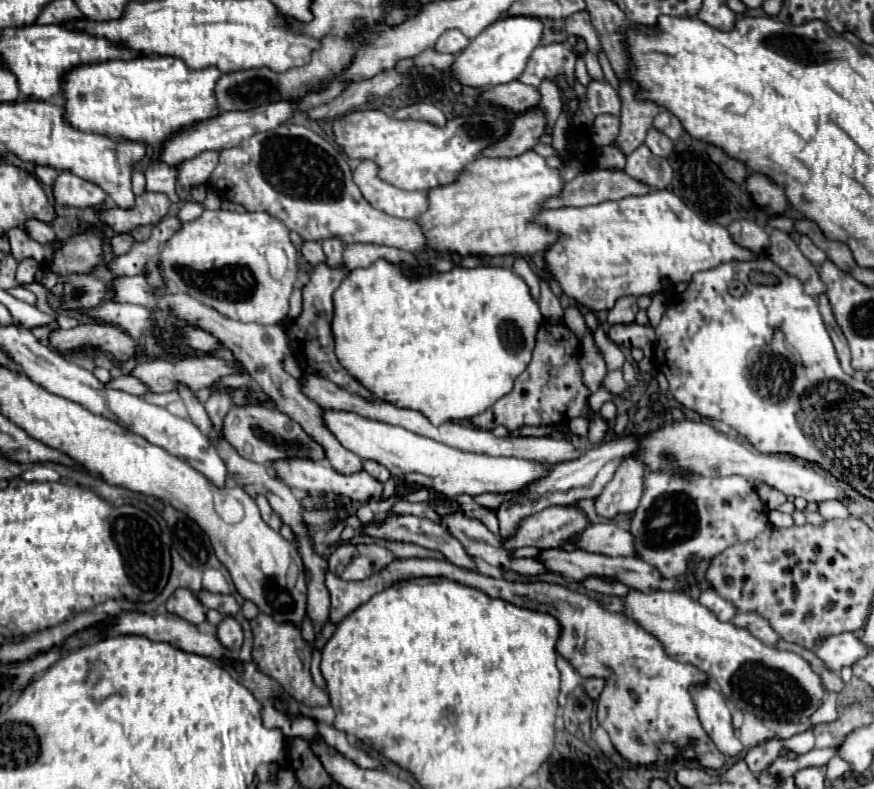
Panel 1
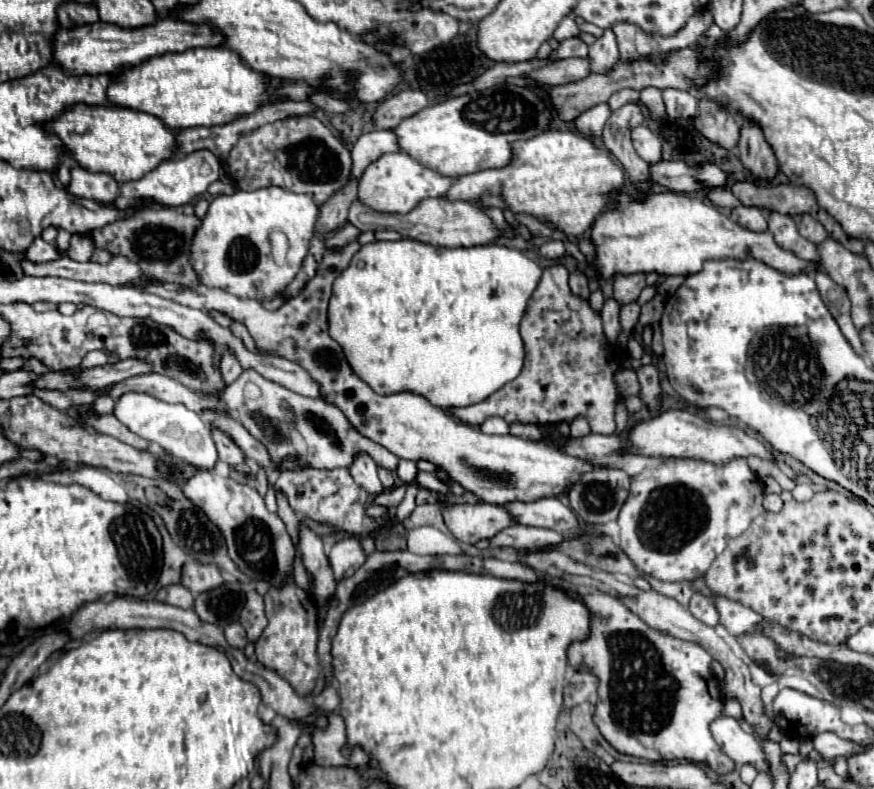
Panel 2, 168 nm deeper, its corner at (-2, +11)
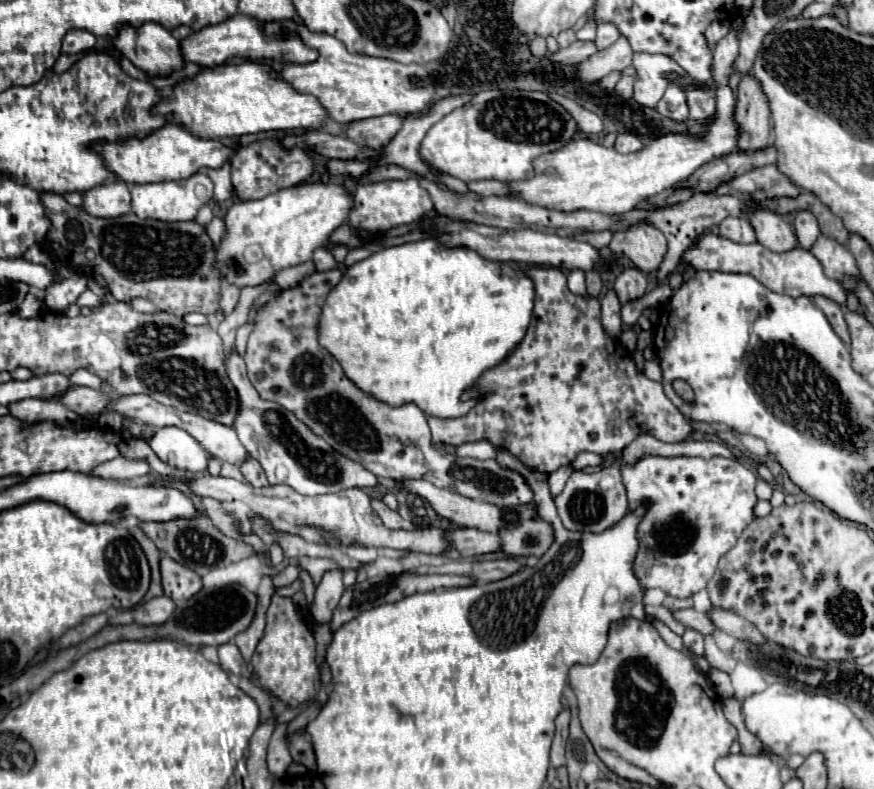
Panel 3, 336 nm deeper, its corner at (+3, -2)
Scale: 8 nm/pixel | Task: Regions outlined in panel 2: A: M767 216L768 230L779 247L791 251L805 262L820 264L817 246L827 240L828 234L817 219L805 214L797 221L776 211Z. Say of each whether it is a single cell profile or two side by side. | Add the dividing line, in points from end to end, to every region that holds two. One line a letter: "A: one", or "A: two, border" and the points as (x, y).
A: two, border (798, 221), (797, 230), (816, 246)

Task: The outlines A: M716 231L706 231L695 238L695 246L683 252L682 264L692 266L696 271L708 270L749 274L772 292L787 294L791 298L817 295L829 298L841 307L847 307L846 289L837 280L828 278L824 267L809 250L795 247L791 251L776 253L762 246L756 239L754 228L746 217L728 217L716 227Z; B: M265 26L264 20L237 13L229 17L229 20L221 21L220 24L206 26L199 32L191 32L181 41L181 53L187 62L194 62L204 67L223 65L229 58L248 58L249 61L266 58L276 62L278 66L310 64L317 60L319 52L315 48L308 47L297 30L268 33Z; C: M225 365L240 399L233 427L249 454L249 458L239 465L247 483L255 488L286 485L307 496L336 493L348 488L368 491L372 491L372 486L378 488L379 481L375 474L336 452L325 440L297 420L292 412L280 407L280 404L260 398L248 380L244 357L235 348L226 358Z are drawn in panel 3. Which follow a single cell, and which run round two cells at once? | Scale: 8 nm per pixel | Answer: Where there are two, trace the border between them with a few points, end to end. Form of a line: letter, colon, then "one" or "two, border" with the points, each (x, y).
A: two, border (717, 231), (719, 235), (733, 241), (756, 241)
B: one
C: two, border (249, 457), (251, 456), (260, 465), (271, 484)

